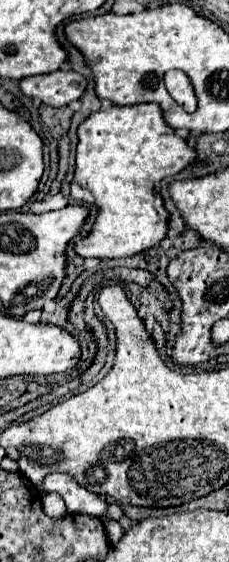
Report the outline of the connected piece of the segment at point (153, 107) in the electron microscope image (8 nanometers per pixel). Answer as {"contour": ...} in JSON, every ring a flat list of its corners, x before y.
{"contour":[[141,103,93,113,79,127,75,179,71,195,99,207,97,221,83,241,75,245,81,257,119,259,151,249,167,235,169,211,159,195,161,181,195,163,195,149,175,135,157,103]]}

